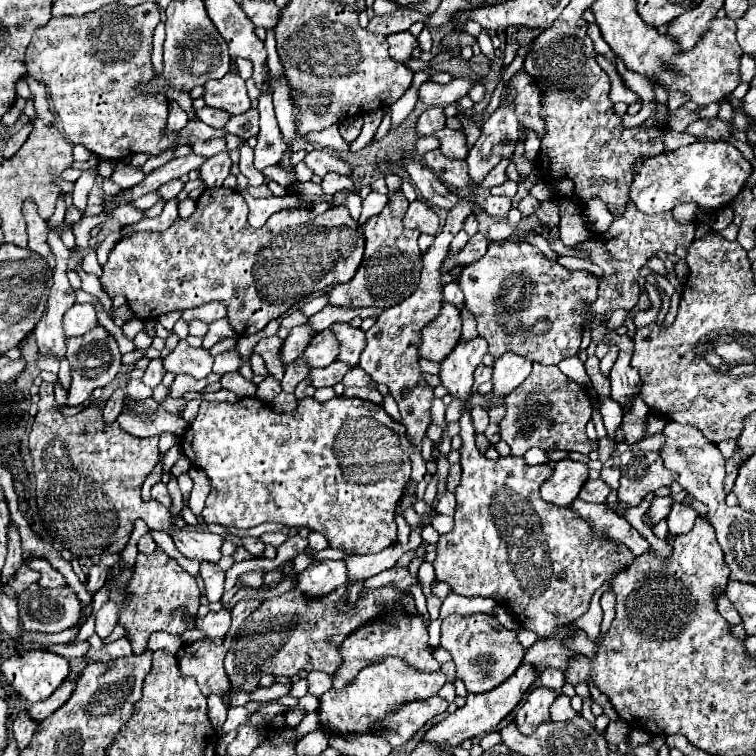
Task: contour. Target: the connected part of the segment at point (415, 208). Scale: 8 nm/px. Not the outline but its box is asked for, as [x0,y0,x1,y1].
[403,199,439,235]

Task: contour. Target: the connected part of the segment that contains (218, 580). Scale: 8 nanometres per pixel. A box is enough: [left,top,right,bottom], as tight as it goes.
[200,561,226,603]

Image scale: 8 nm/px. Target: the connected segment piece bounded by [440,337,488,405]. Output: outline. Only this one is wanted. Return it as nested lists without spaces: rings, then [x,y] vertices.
[[[482,337],[472,341],[460,341],[454,351],[440,363],[442,385],[448,389],[452,399],[458,399],[460,403],[468,405],[474,383],[474,369],[480,365],[486,349],[488,343]]]

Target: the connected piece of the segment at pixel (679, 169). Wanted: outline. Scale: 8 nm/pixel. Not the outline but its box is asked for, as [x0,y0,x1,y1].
[630,141,752,215]

